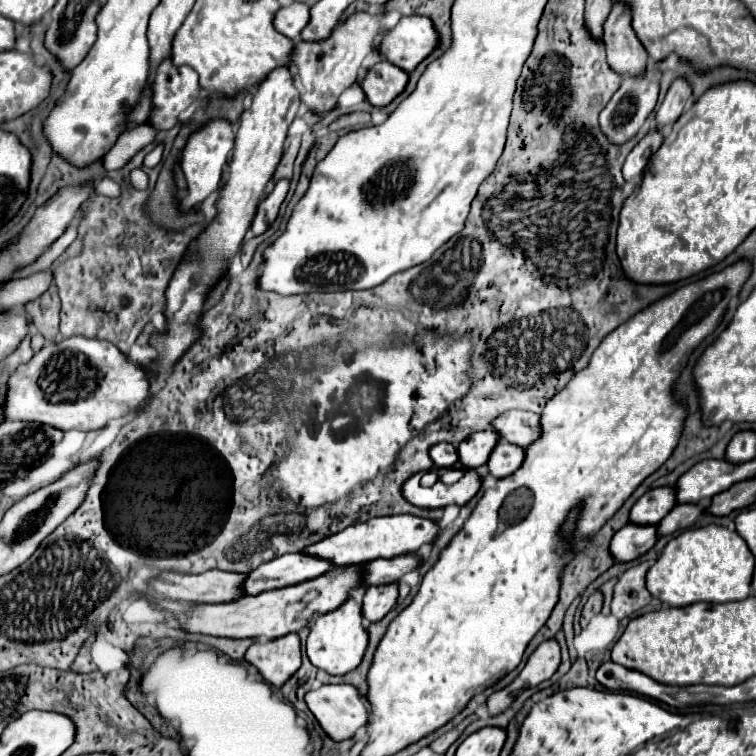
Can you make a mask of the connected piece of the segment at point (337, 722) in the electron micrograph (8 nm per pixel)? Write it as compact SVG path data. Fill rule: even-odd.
M327 684L307 692L305 702L327 736L335 742L353 738L357 728L367 724L367 708L351 684Z

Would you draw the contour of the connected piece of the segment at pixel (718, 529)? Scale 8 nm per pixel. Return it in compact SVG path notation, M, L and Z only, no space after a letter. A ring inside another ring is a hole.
M717 524L691 528L671 538L661 558L647 572L649 592L669 606L689 606L695 602L731 602L743 600L751 592L755 558L745 540Z

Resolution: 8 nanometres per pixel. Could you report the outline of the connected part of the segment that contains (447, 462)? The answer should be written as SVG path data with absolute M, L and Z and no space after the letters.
M441 442L429 448L429 458L437 468L451 468L457 462L457 450L453 444Z

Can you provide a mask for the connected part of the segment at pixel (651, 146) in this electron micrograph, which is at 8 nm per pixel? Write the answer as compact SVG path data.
M649 132L647 138L643 138L627 156L625 164L623 164L623 178L625 182L633 182L637 176L641 176L641 172L645 170L649 158L659 150L663 142L663 134L661 132Z

